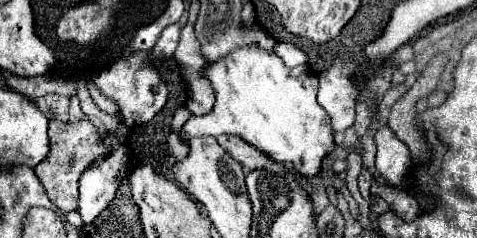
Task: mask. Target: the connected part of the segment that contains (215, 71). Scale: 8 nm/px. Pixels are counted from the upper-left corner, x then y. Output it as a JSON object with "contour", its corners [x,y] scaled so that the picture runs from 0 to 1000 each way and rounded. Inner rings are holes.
{"contour":[[[526,185],[484,210],[476,235],[468,235],[468,252],[455,252],[451,269],[434,269],[426,286],[426,311],[451,387],[451,445],[430,487],[400,487],[375,546],[379,588],[396,588],[409,571],[497,563],[535,622],[543,622],[547,639],[564,647],[572,672],[614,697],[635,739],[660,739],[669,723],[673,672],[698,630],[702,597],[698,597],[698,546],[690,529],[690,487],[665,429],[665,328],[644,277],[602,286],[593,252],[577,235],[577,218]]]}

